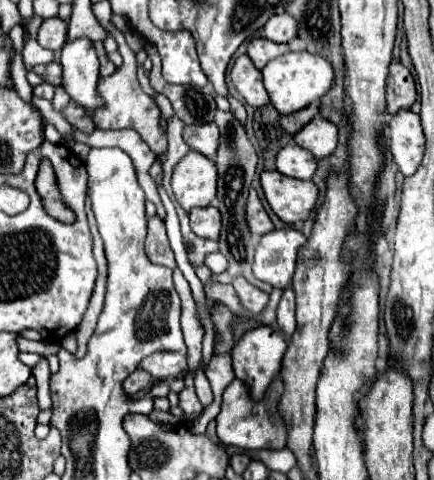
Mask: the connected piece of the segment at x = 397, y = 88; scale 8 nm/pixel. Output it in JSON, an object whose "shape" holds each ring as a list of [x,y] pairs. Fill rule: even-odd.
{"shape":[[[391,62],[387,84],[385,84],[387,114],[397,114],[397,110],[401,108],[411,108],[415,96],[417,90],[411,72],[401,62]]]}

